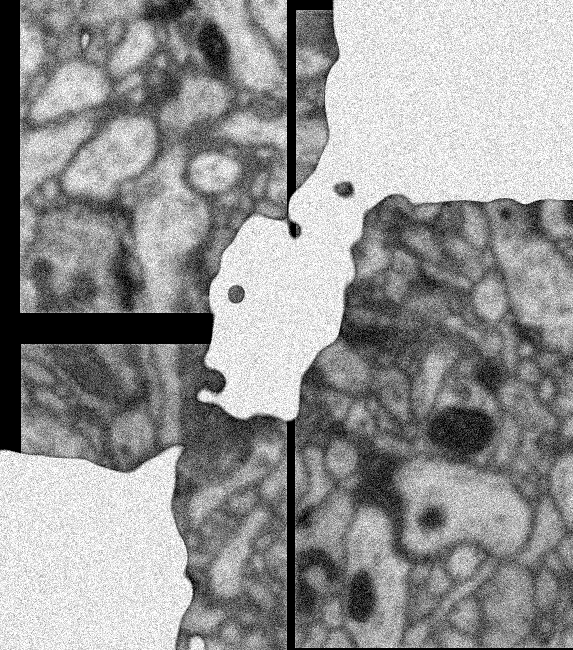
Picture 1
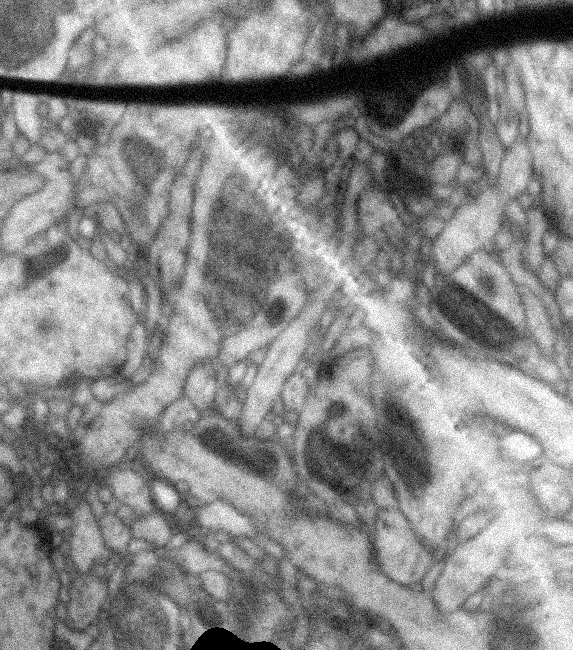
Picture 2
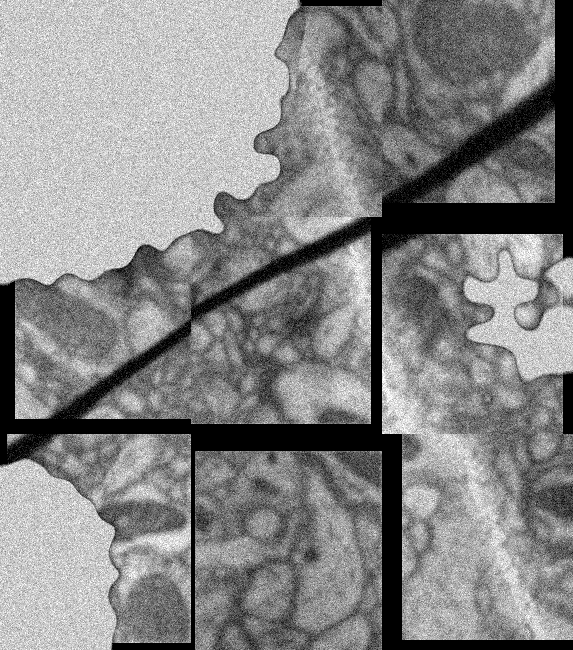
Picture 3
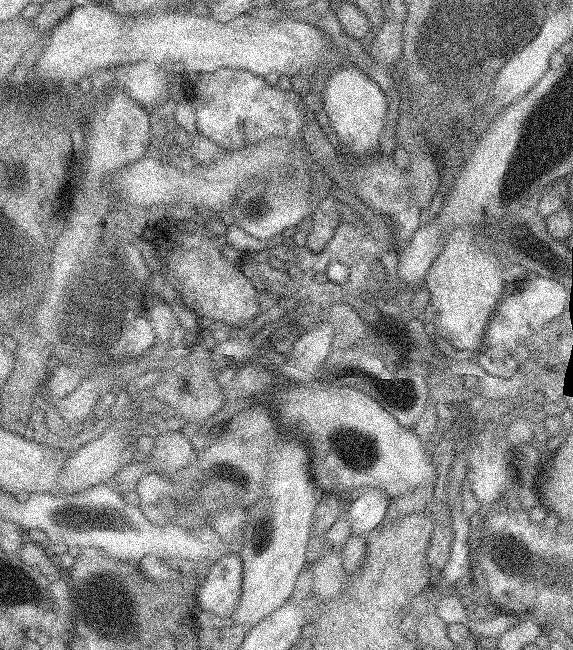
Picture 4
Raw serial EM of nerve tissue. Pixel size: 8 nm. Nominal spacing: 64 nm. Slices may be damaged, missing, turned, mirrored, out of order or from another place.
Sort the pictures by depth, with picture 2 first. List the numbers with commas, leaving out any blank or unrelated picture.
2, 1, 4, 3

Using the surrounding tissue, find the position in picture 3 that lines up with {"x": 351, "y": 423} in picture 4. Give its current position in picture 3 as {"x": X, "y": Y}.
{"x": 339, "y": 406}

